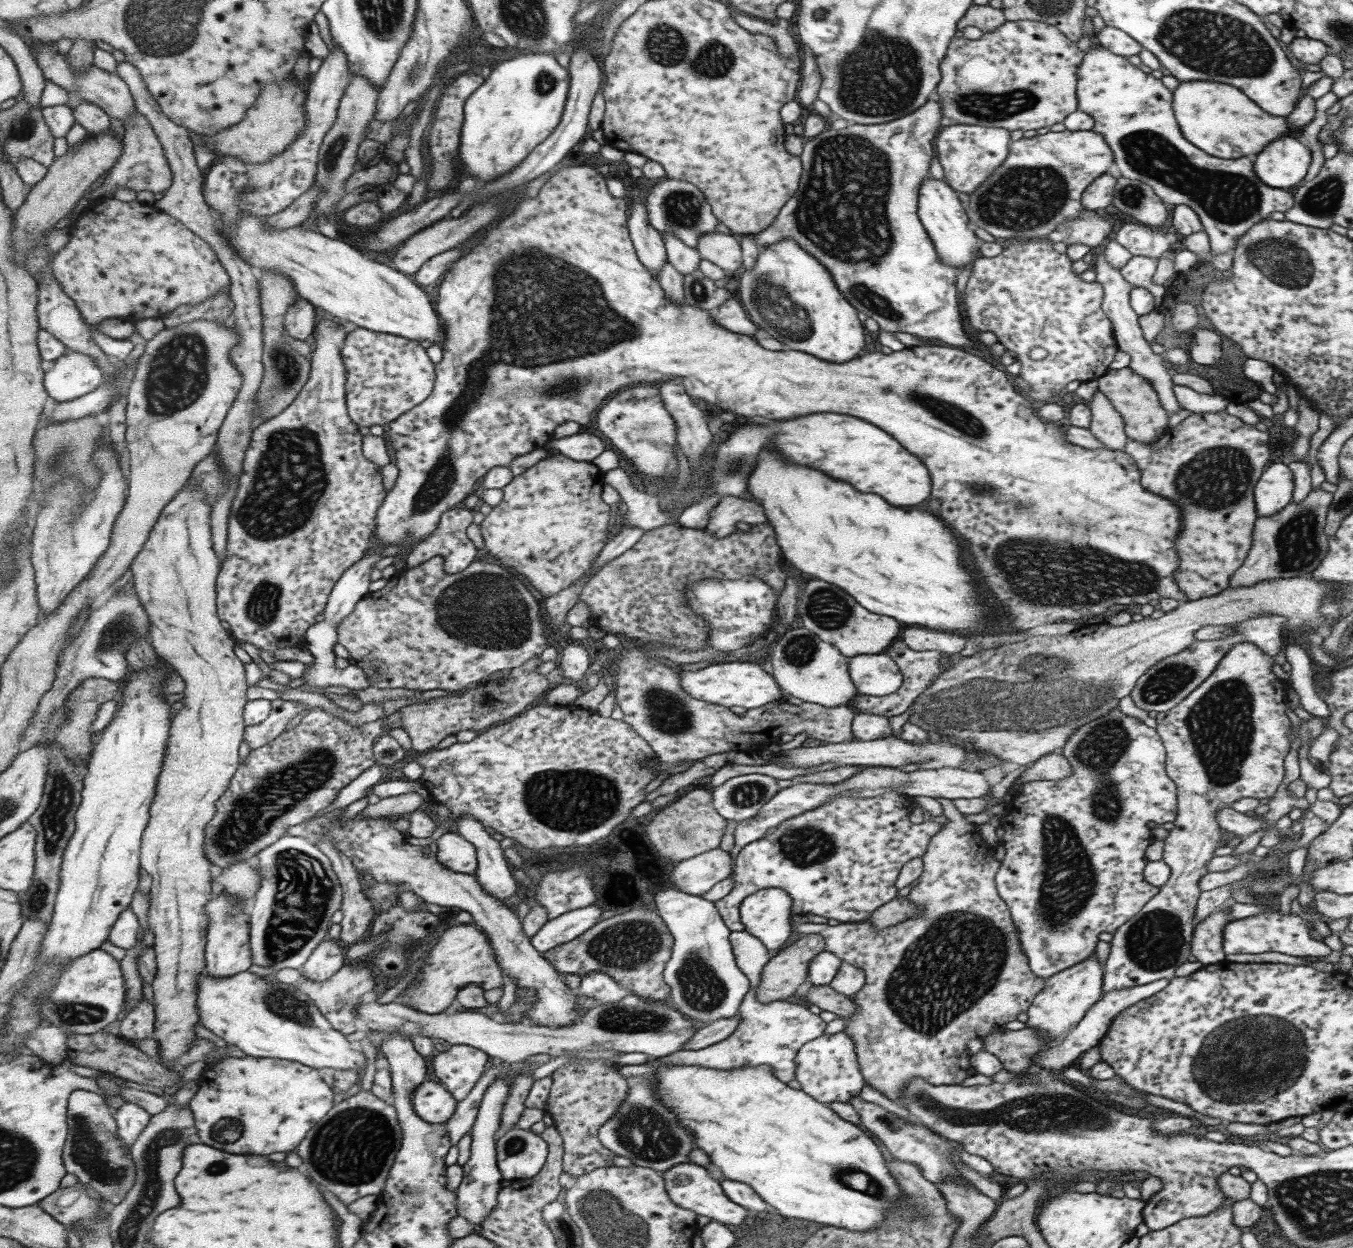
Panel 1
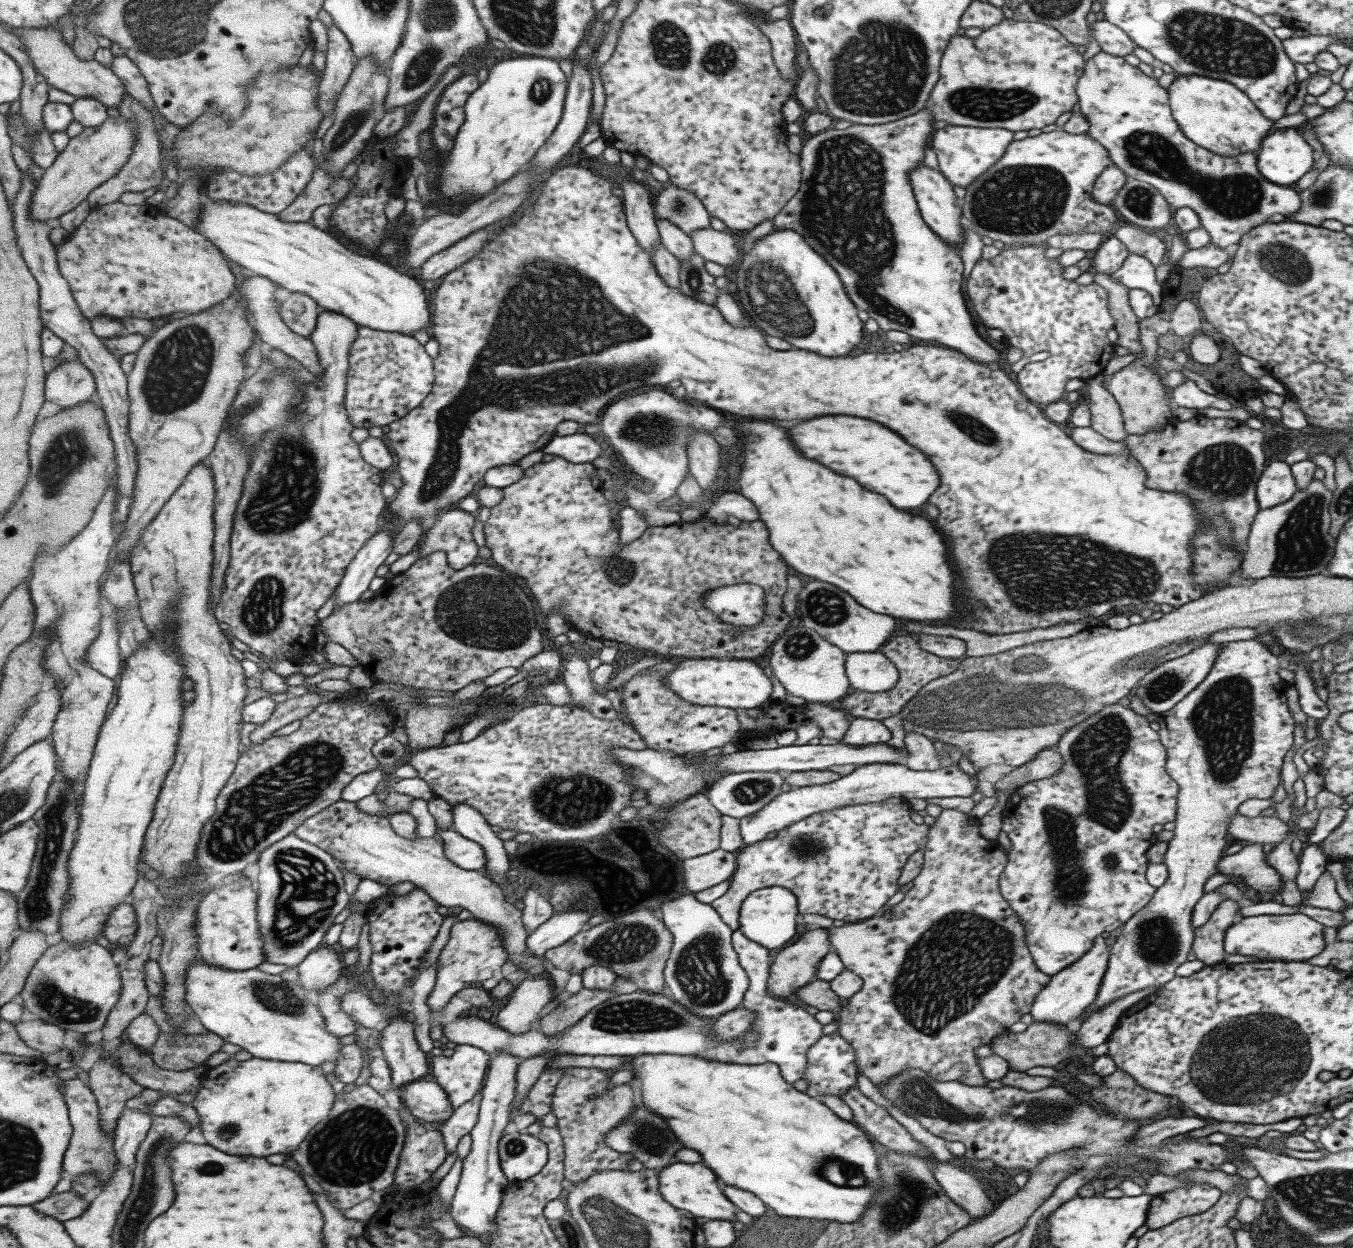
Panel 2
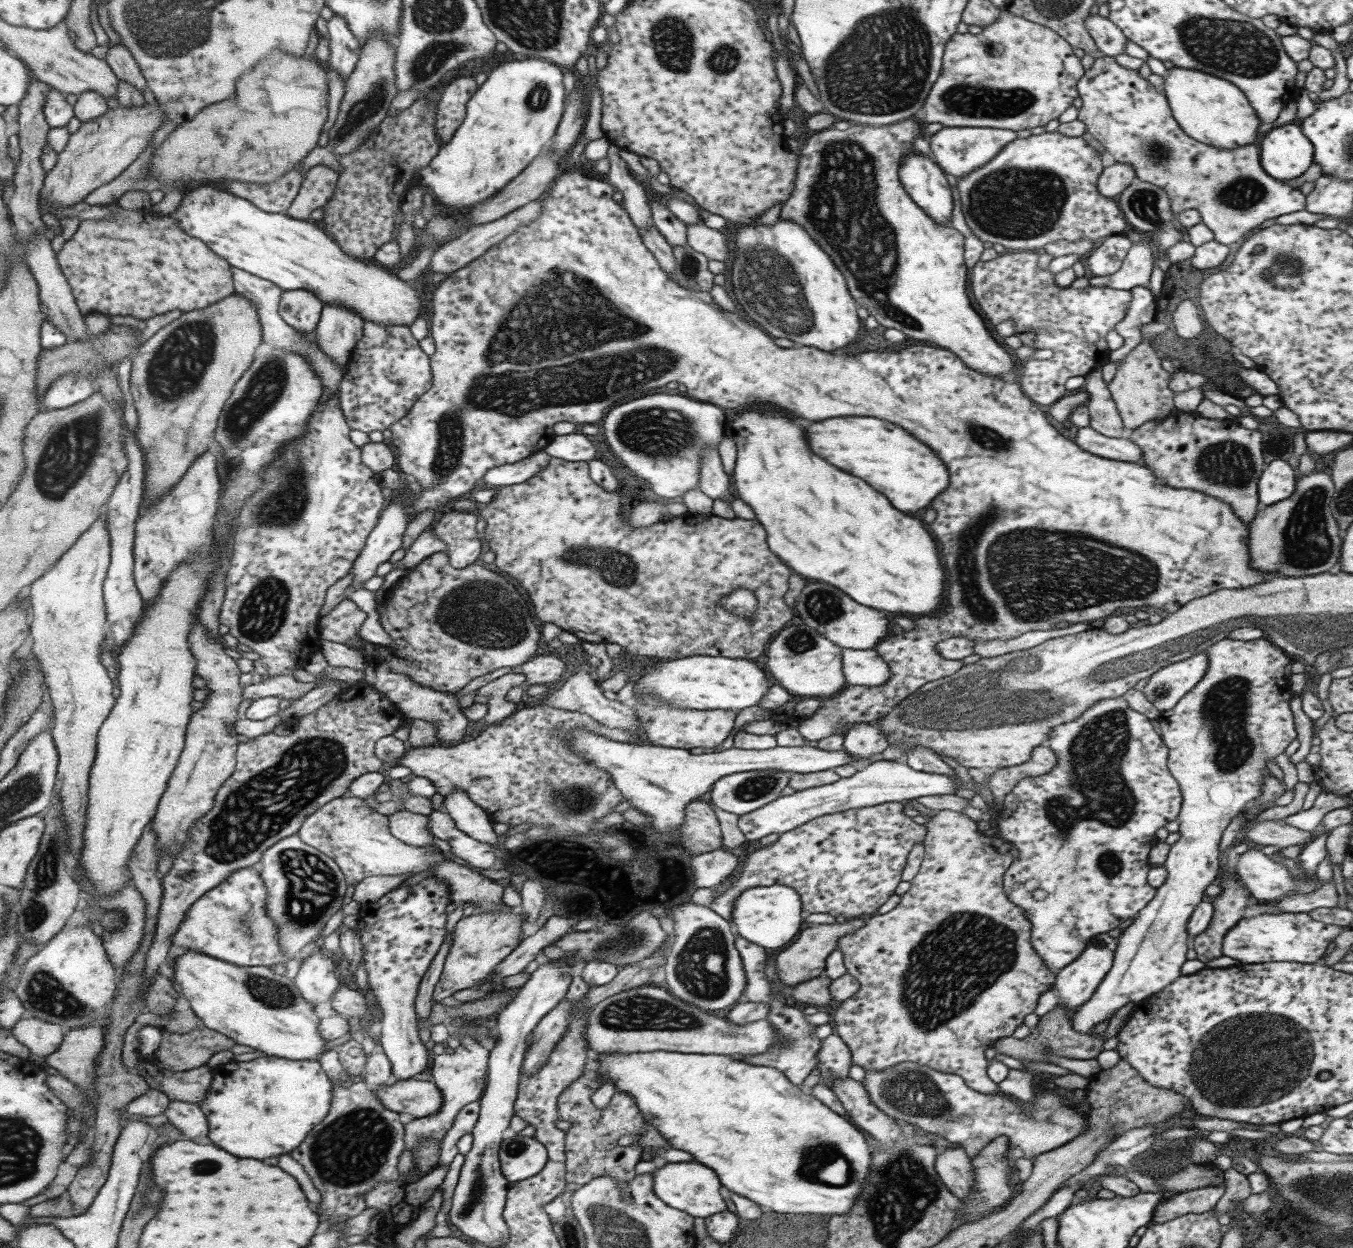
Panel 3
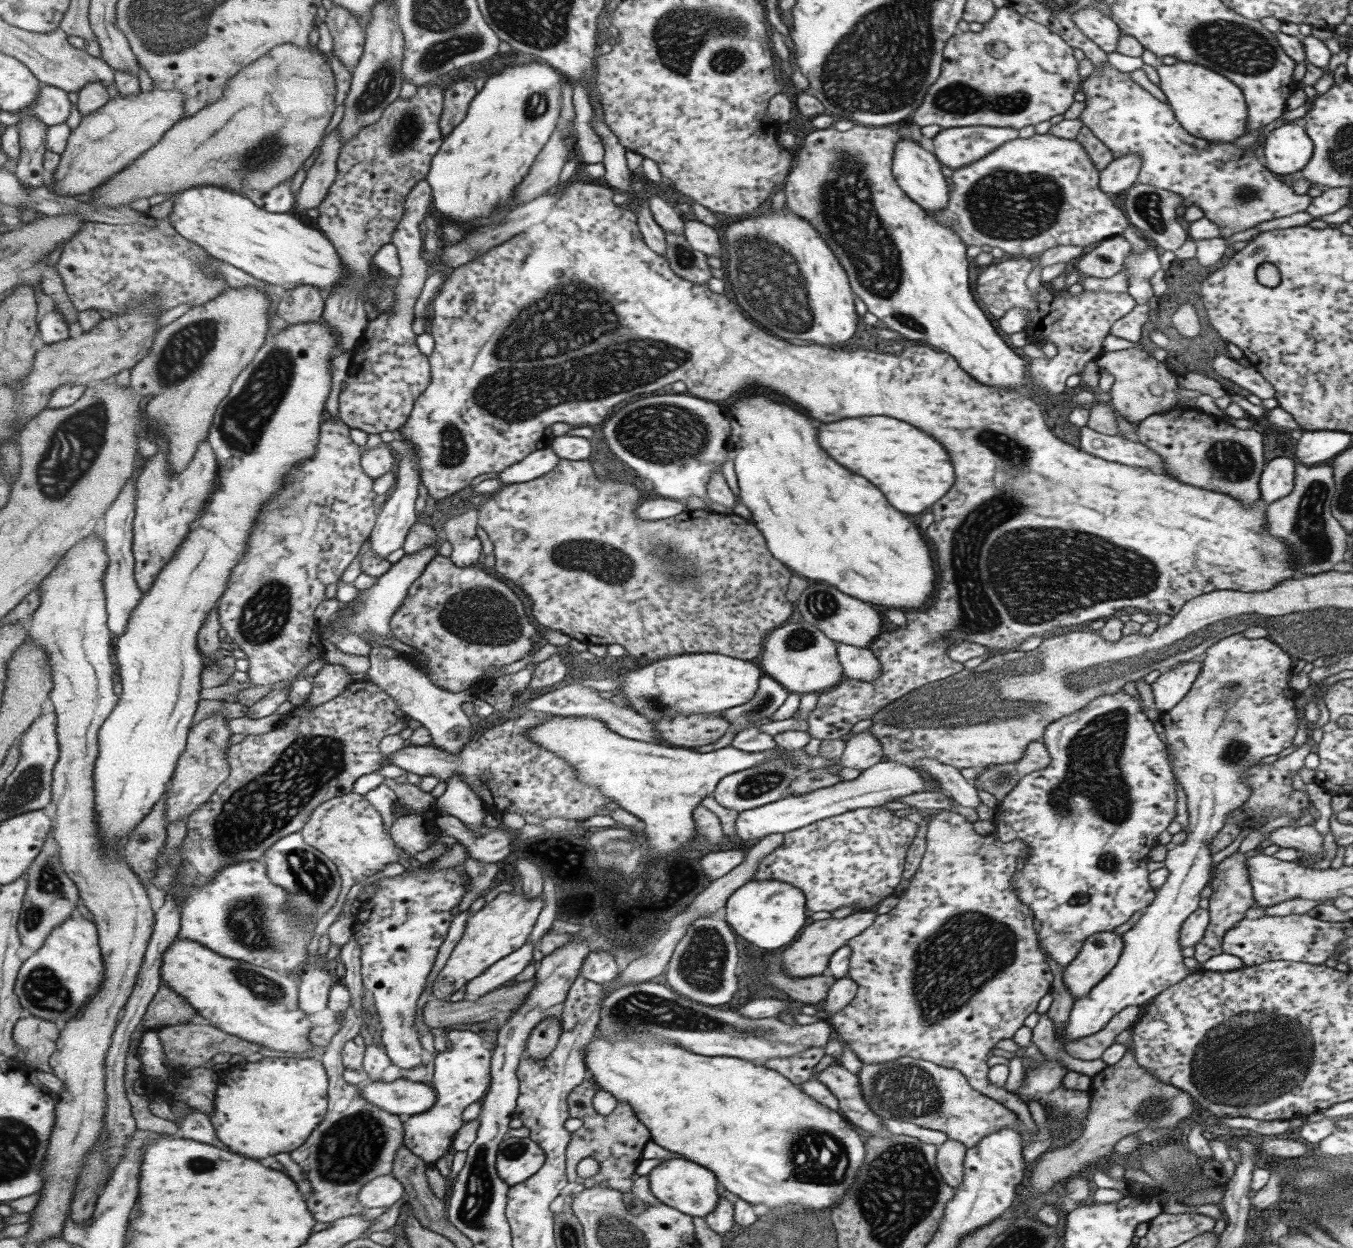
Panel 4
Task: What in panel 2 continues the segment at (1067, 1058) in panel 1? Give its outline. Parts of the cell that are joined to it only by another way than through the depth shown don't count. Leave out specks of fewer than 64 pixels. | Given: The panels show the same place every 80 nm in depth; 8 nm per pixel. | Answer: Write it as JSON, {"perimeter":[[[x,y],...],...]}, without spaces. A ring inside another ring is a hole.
{"perimeter":[[[1151,987],[1145,990],[1129,993],[1113,1002],[1106,1004],[1103,1008],[1098,1008],[1093,1014],[1090,1014],[1082,1023],[1079,1029],[1074,1033],[1074,1045],[1076,1047],[1093,1048],[1098,1044],[1105,1043],[1114,1030],[1119,1015],[1141,998],[1149,996],[1159,990],[1161,987]]]}

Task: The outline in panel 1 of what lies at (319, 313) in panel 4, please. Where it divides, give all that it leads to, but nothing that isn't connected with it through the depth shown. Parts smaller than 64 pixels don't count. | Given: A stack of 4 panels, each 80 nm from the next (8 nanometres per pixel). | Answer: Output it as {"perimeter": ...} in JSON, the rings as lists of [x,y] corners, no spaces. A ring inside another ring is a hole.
{"perimeter":[[[299,296],[291,308],[287,309],[286,314],[286,332],[294,339],[309,340],[314,334],[315,327],[315,308],[316,306],[307,299]]]}

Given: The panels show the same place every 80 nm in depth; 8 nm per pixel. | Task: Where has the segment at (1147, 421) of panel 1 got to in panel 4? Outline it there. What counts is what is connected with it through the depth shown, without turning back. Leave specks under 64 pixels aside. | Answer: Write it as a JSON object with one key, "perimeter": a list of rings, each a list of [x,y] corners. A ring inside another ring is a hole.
{"perimeter":[[[1141,347],[1113,352],[1103,351],[1093,361],[1100,371],[1107,372],[1113,377],[1114,382],[1107,393],[1110,396],[1110,406],[1129,422],[1139,424],[1151,414],[1163,414],[1177,406],[1177,377],[1167,368],[1164,360],[1151,355],[1151,351]]]}

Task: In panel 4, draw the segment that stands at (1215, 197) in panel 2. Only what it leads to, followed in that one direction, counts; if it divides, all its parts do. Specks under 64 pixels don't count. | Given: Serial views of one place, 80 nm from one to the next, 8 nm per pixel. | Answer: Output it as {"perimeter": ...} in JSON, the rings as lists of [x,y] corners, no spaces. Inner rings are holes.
{"perimeter":[[[1108,63],[1100,66],[1080,82],[1079,88],[1085,95],[1085,107],[1078,119],[1111,151],[1113,158],[1124,154],[1137,153],[1141,157],[1136,182],[1150,184],[1179,194],[1183,198],[1176,213],[1181,219],[1184,210],[1193,203],[1204,212],[1204,217],[1214,222],[1220,228],[1220,237],[1225,240],[1234,232],[1244,231],[1254,224],[1303,212],[1310,203],[1306,193],[1295,195],[1290,184],[1284,179],[1271,174],[1259,164],[1251,148],[1240,148],[1231,143],[1209,142],[1205,139],[1191,136],[1176,120],[1173,111],[1167,103],[1161,103],[1149,92],[1133,82],[1127,72],[1119,72]]]}

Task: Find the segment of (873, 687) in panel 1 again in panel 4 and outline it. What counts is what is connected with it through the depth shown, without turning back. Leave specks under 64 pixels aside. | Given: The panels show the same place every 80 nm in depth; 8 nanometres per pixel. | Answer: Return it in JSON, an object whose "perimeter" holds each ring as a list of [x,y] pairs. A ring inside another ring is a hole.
{"perimeter":[[[837,643],[836,652],[843,676],[862,681],[870,681],[878,677],[879,661],[868,648]]]}

